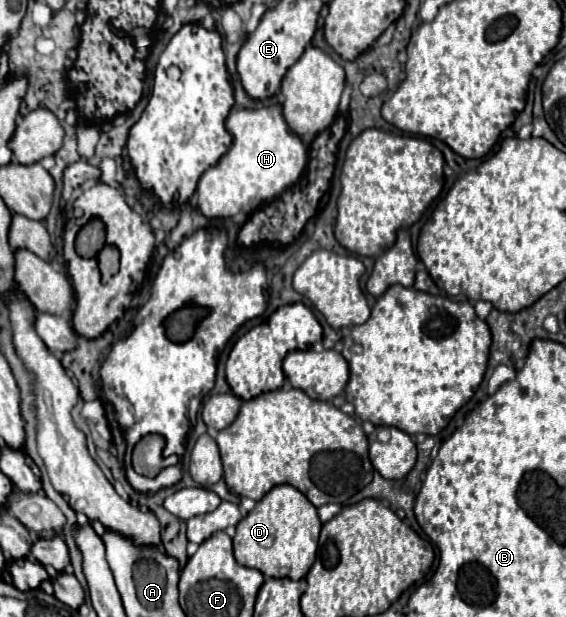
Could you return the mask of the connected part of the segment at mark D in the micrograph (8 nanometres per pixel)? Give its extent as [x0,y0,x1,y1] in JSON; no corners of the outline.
[233,485,321,579]

